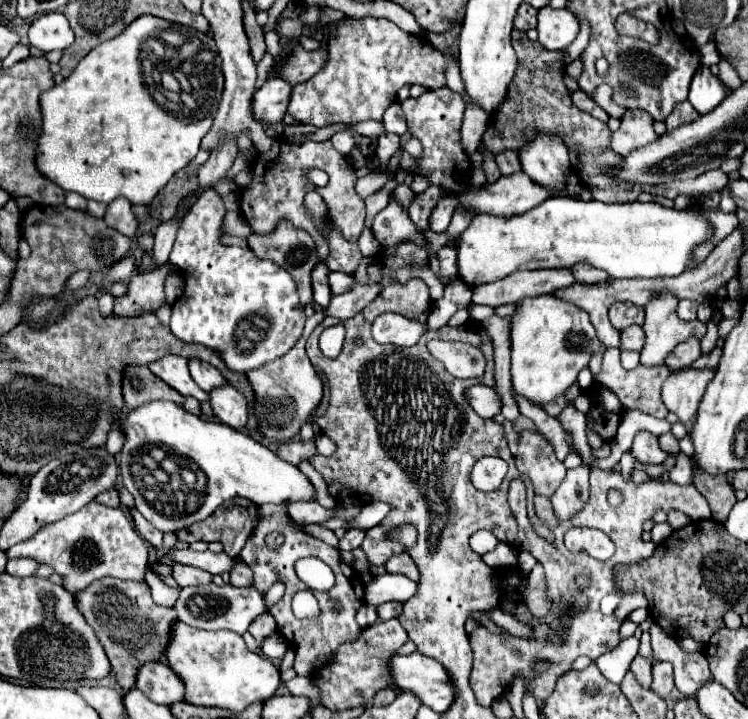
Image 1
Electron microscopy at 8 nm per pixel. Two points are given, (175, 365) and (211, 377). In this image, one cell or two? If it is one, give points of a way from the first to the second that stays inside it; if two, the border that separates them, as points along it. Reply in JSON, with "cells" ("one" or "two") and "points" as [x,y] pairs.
{"cells":"two","points":[[189,359],[189,370],[191,378],[197,383],[197,386],[199,386],[201,390],[210,393]]}

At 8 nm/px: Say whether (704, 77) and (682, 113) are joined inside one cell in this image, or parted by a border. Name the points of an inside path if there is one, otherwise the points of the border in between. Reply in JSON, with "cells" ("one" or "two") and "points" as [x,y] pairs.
{"cells":"two","points":[[688,100],[692,104],[692,107],[700,115]]}

